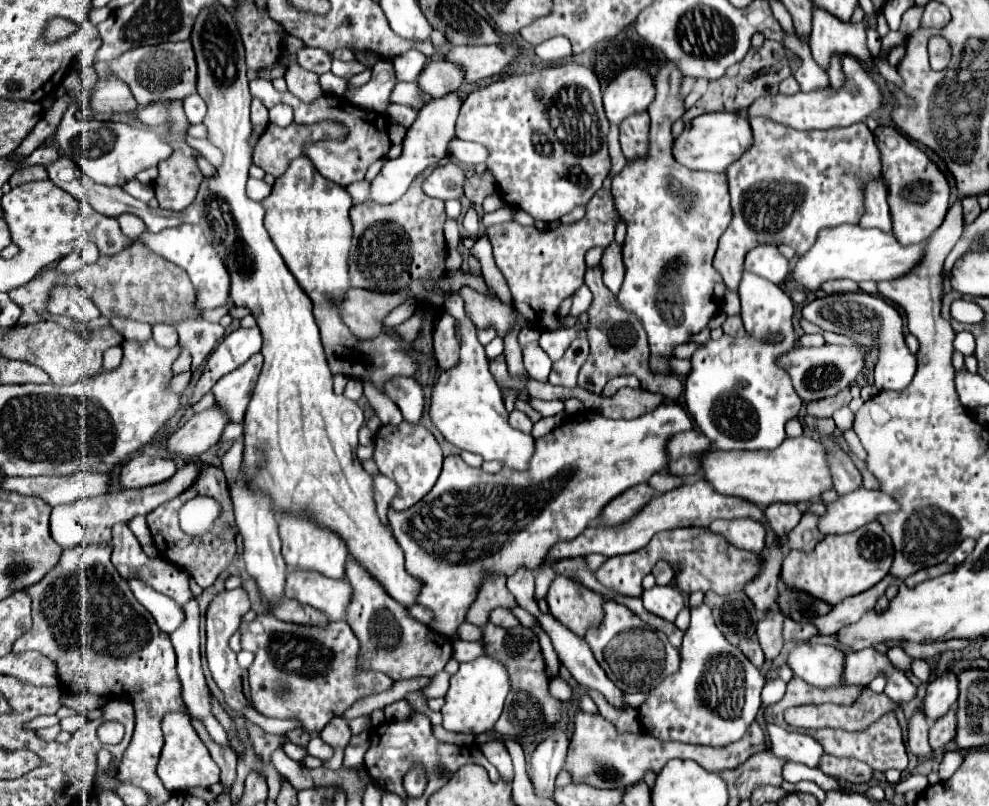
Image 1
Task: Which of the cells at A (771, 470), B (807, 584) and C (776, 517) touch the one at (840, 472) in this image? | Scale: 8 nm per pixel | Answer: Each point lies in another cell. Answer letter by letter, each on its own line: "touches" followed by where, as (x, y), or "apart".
A: touches (831, 471)
B: apart
C: apart

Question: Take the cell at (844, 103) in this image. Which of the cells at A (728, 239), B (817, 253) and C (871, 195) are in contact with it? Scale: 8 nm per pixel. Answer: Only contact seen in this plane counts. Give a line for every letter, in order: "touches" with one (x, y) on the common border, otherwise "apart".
A: touches (804, 129)
B: apart
C: apart

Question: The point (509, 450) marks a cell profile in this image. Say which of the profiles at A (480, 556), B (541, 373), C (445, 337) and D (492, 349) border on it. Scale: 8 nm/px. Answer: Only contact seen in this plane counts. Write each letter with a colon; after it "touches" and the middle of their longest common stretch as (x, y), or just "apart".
A: touches (528, 464)
B: apart
C: touches (458, 340)
D: touches (485, 353)

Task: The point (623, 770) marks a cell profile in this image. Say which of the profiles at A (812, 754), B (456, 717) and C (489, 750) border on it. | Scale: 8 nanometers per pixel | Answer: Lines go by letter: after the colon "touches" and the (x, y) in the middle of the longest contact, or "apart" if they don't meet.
A: touches (765, 737)
B: apart
C: apart

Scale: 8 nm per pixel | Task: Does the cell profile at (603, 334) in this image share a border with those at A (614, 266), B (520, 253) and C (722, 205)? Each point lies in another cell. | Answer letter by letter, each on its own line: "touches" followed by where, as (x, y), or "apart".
A: touches (603, 281)
B: touches (584, 275)
C: touches (646, 337)

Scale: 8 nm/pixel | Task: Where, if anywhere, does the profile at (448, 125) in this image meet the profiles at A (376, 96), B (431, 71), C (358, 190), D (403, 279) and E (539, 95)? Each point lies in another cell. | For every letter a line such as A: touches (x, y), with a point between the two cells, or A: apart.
A: apart
B: touches (445, 95)
C: touches (370, 190)
D: touches (401, 195)
E: touches (457, 118)

